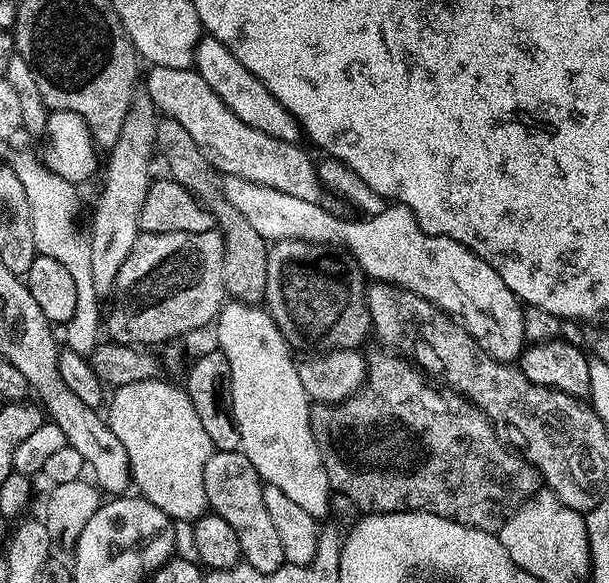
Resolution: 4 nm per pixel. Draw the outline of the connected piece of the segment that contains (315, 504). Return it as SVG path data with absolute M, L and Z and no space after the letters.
M227 301L218 313L217 326L217 349L222 350L224 356L228 356L228 368L232 368L232 404L242 441L242 453L248 456L252 468L256 468L265 485L280 488L280 492L285 492L294 503L300 504L300 508L312 512L314 518L325 519L326 509L330 506L330 498L326 495L326 469L320 456L320 448L310 430L312 399L306 394L304 384L300 384L298 362L293 358L295 355L292 353L292 347L284 340L270 315L258 304Z

